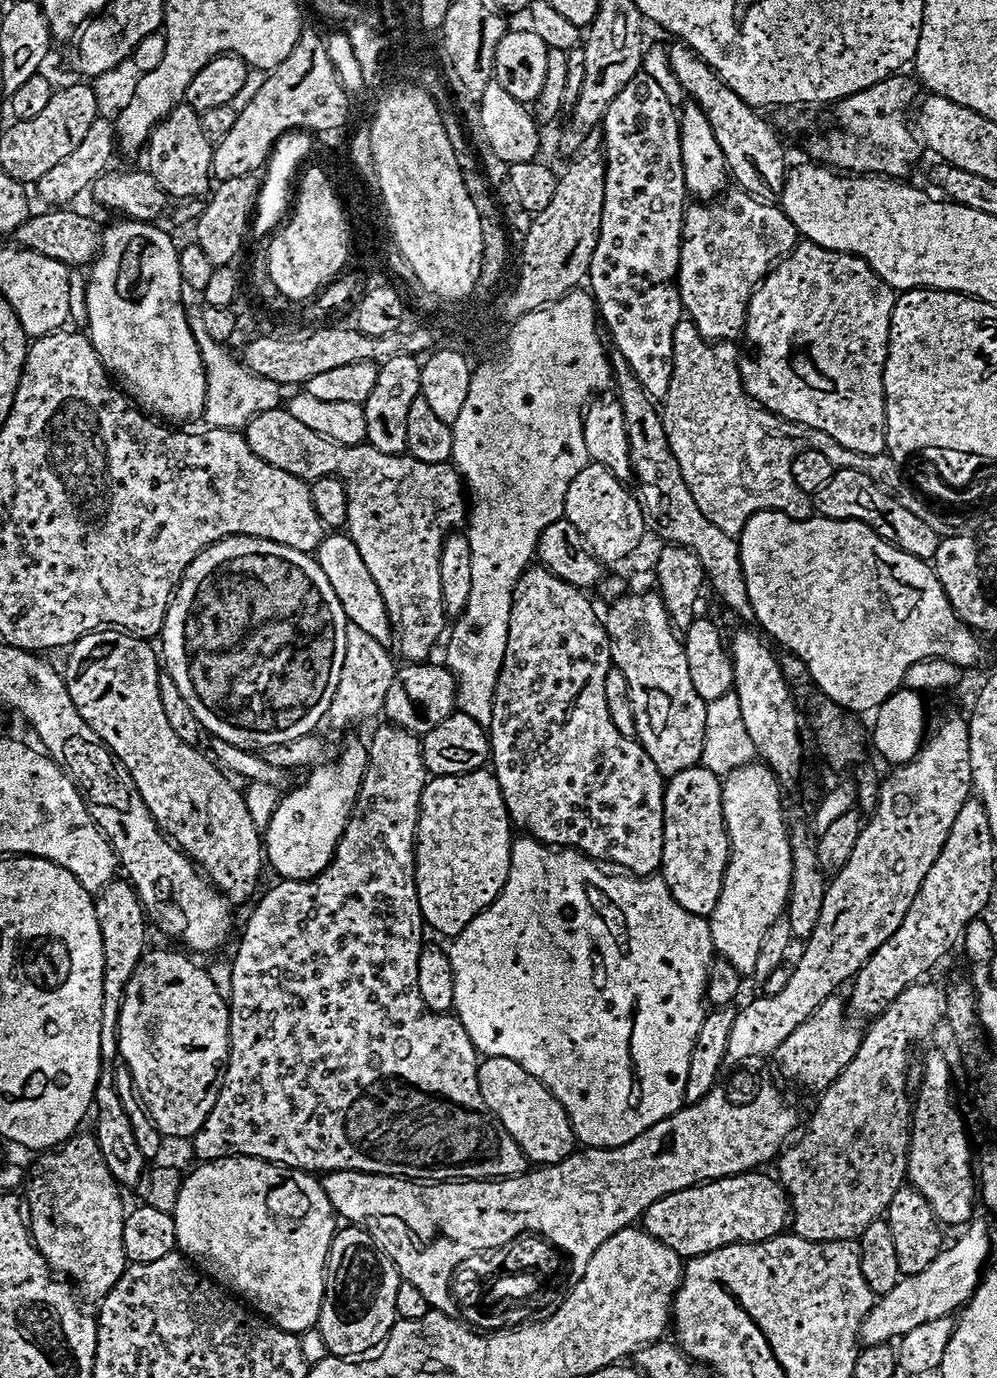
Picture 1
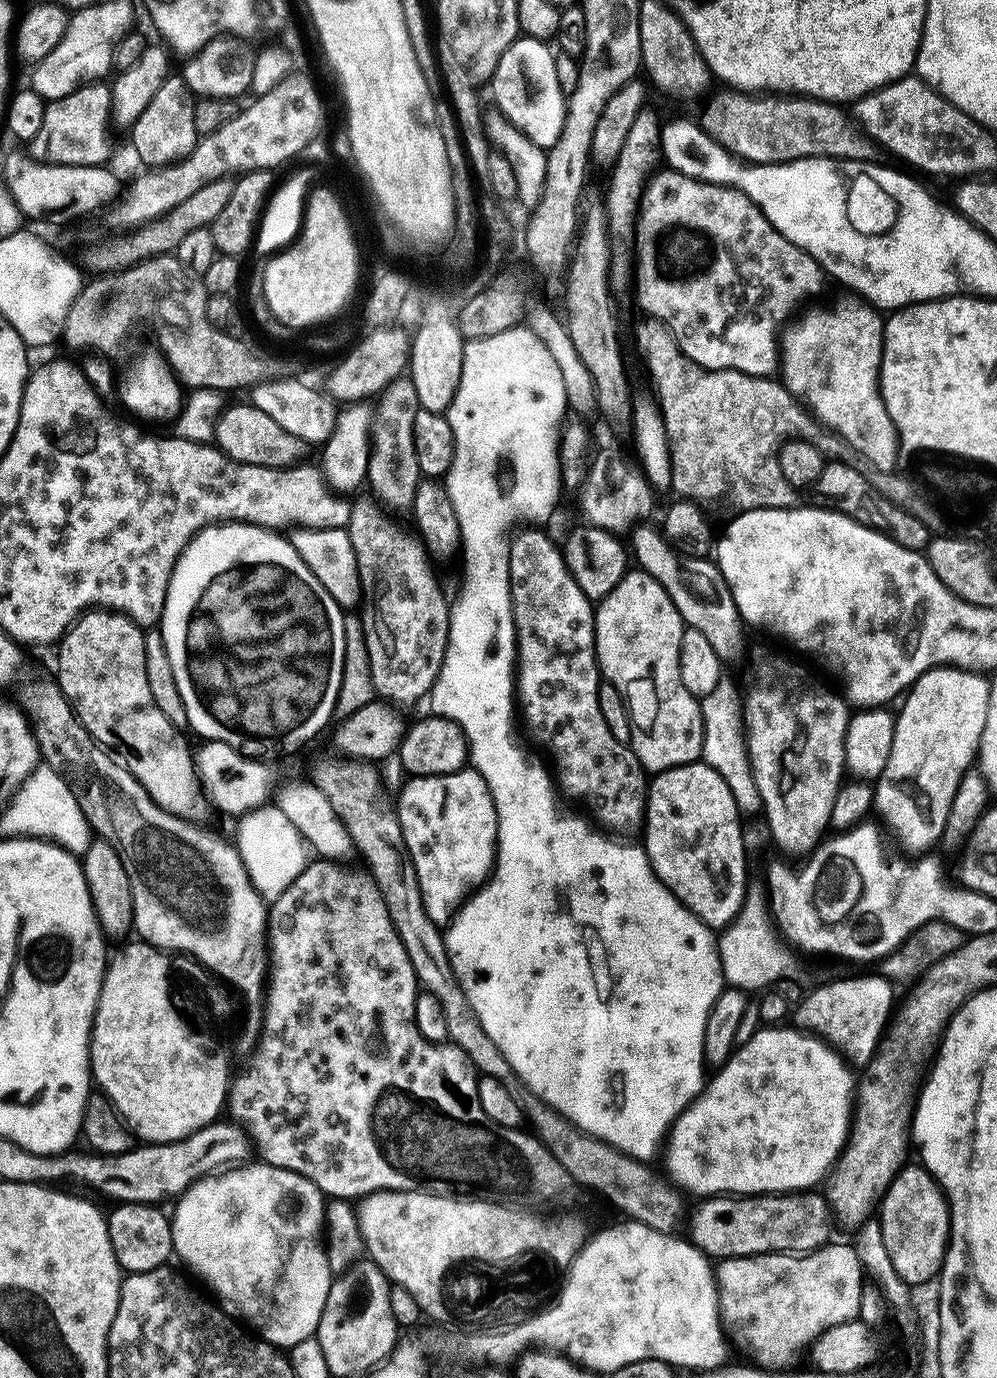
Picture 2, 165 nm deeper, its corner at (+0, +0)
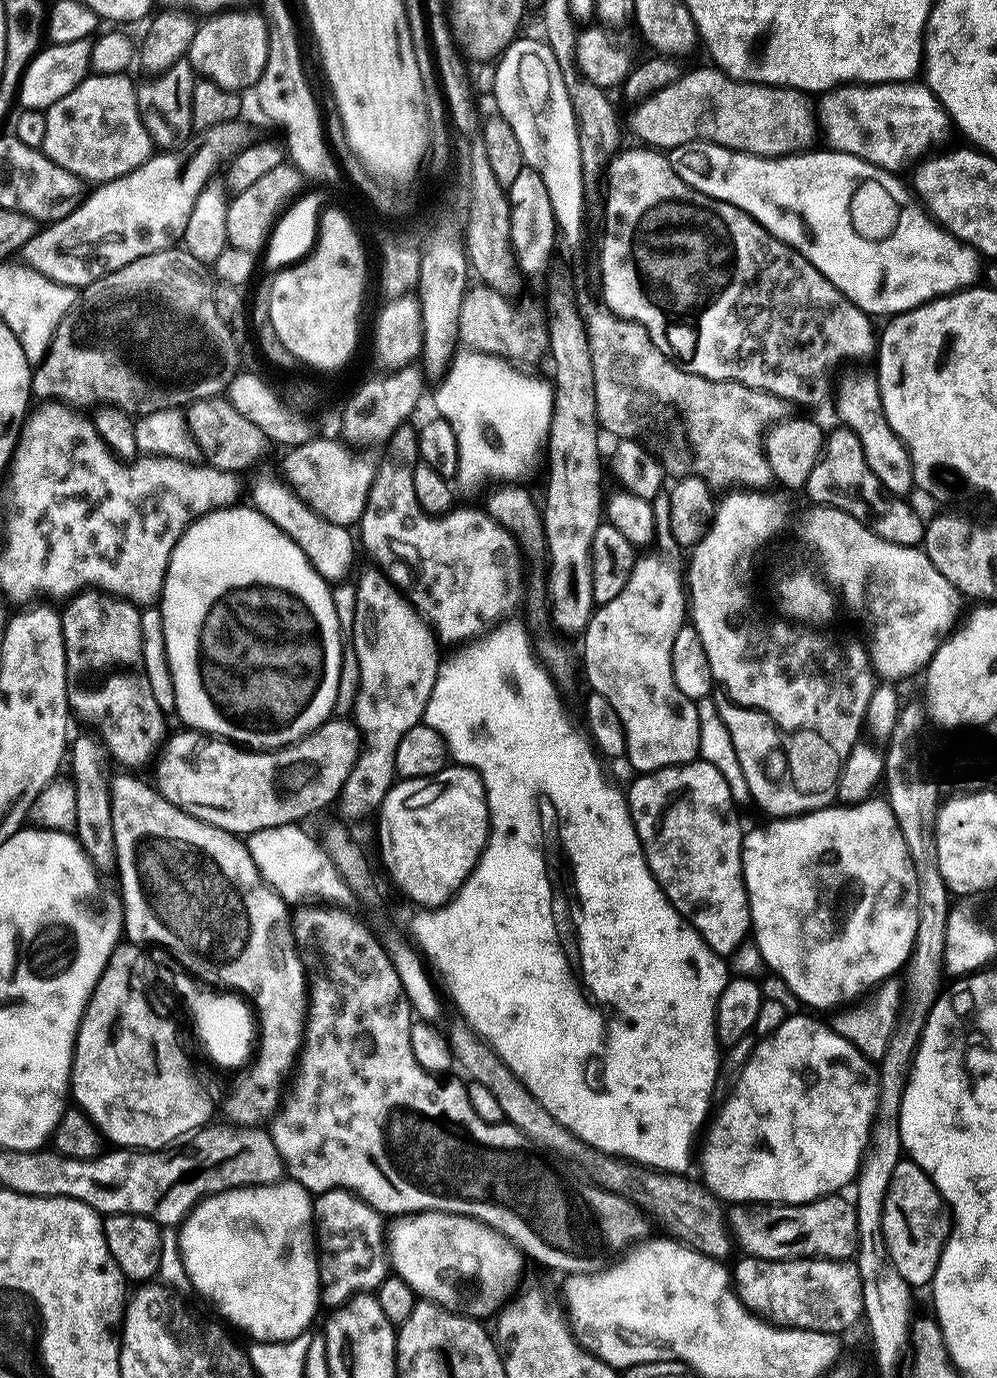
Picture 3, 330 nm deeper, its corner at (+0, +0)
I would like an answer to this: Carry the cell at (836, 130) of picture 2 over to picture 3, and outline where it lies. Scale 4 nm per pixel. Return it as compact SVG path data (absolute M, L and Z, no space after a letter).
M707 66L708 68L696 68L693 72L685 71L679 79L673 83L668 84L662 90L655 92L652 96L648 96L644 101L639 101L633 108L632 114L632 130L641 139L639 140L643 145L651 147L656 150L671 150L677 148L678 145L691 144L695 145L697 142L702 144L717 144L723 148L729 148L735 152L749 152L751 156L790 156L799 154L805 150L813 147L814 138L817 139L817 123L814 113L814 104L805 93L800 92L796 88L777 88L771 84L751 84L745 80L735 80L721 72L715 66Z

